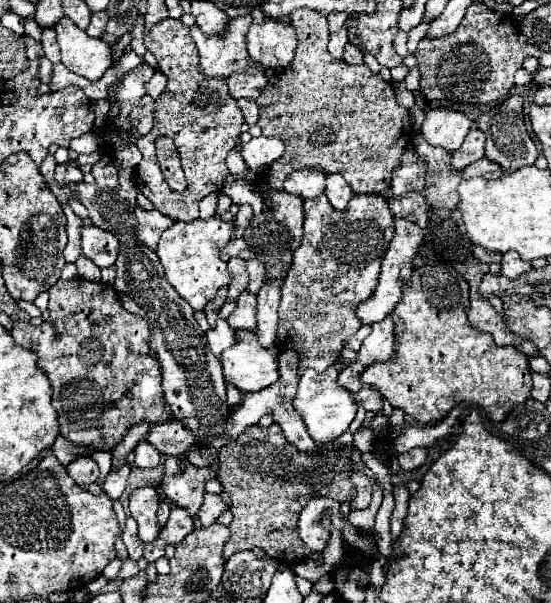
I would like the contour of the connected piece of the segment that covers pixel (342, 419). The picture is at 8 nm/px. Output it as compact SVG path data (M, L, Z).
M343 363L331 365L325 373L317 373L313 369L307 369L301 375L299 385L297 385L293 409L303 419L311 439L317 441L317 443L329 443L335 437L343 435L349 429L349 425L351 425L351 421L355 419L355 413L357 413L357 403L351 399L351 393L337 385L339 369L343 369Z

